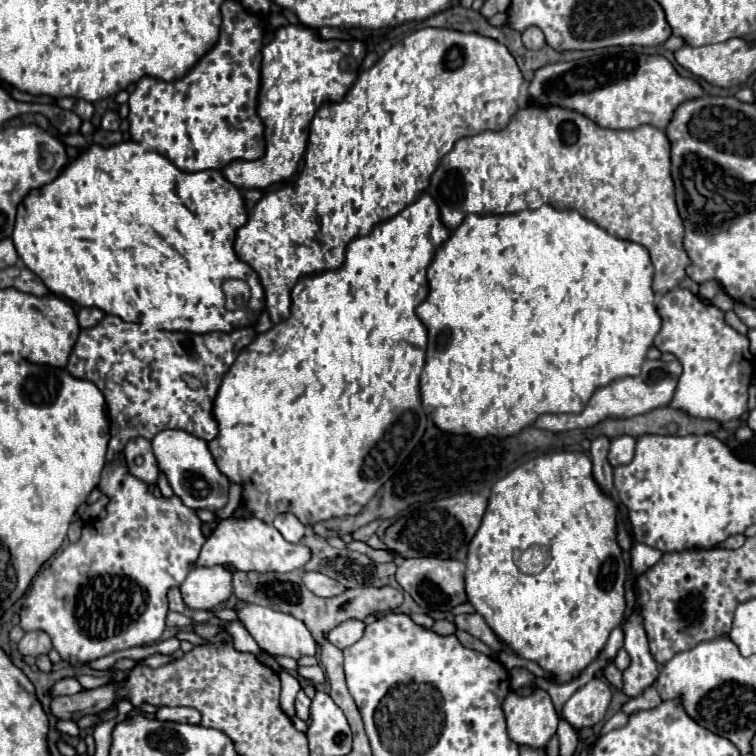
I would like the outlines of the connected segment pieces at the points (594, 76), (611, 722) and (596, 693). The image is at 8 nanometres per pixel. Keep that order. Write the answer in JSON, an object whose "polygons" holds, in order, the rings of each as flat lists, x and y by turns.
{"polygons":[[[604,51,580,61,552,63,536,69,528,85,526,105,538,109,570,109,606,129,636,129,648,123,664,131,680,103,702,95,704,93,694,79,678,75,672,63,660,55]],[[622,711,614,713,614,715,612,715,612,717,606,721,606,725,602,727,600,735,608,733,608,731,612,731,612,729,618,729,618,727,622,727,622,725,626,725,626,721,628,721,628,715,626,715,626,713,622,713]],[[592,679,564,703,560,719,568,721,574,729,590,729,604,719,610,699,610,685,600,679]]]}

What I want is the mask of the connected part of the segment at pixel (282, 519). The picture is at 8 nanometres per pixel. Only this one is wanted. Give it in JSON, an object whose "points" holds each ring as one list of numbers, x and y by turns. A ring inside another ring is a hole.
{"points":[[284,513,284,515,278,515,272,523,286,541,290,543,300,543,302,537,306,535,306,527,292,515,292,513]]}

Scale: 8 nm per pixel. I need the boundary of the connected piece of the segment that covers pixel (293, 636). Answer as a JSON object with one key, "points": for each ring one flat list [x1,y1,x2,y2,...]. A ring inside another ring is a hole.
{"points":[[238,603,236,611,238,611,238,619,256,639,256,643,270,655,284,655,284,657,300,659,304,655,318,653,316,639,312,637,312,633,308,633,308,627,302,621,296,621,296,617,288,617,288,613,280,613,276,609,268,609,268,607,252,605,252,603]]}

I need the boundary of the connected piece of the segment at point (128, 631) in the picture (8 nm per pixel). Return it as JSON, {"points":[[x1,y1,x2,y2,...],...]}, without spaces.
{"points":[[122,457,120,463,108,465,102,471,102,481,98,487,110,497,106,517,86,523,82,537,46,563,46,569,34,577,20,611,20,627,24,631,46,631,54,649,64,661,70,663,92,663,114,651,158,641,166,627,168,587,178,587,186,579,200,553,200,547,206,541,200,531,202,523,196,511,188,509,176,495,166,499,148,493,148,487,128,473]]}

